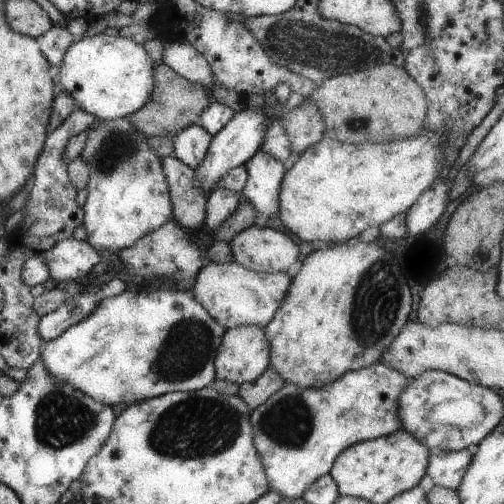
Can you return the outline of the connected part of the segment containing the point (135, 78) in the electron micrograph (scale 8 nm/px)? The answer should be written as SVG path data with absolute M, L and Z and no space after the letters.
M104 33L84 37L74 41L66 50L60 70L60 84L65 91L72 95L75 102L88 114L98 120L112 120L127 117L138 112L152 98L154 92L154 63L148 56L144 45L134 42L124 36L111 37Z

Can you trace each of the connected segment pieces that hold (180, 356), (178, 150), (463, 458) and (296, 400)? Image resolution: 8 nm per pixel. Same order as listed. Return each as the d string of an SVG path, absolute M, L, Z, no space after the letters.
M125 290L103 298L88 318L64 330L58 338L43 342L40 359L54 380L72 384L92 400L108 406L130 406L169 392L194 392L206 388L216 378L214 359L226 330L206 312L192 291Z
M200 124L188 126L188 128L174 135L173 155L180 162L196 170L208 154L212 137Z
M465 448L460 451L446 451L429 455L426 474L432 478L435 486L457 490L468 470L472 457L476 452L474 448Z
M376 363L354 372L346 372L344 376L336 378L334 382L322 388L300 388L296 384L284 383L278 392L250 413L254 446L262 458L270 490L277 490L282 498L301 498L314 480L329 474L336 457L348 446L390 436L402 429L397 402L398 396L404 392L410 381L404 373L400 374L394 368Z

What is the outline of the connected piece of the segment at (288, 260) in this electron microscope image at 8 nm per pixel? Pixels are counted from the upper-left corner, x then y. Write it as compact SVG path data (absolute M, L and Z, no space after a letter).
M259 224L239 232L229 242L234 261L259 273L293 273L299 264L298 245L284 232Z

